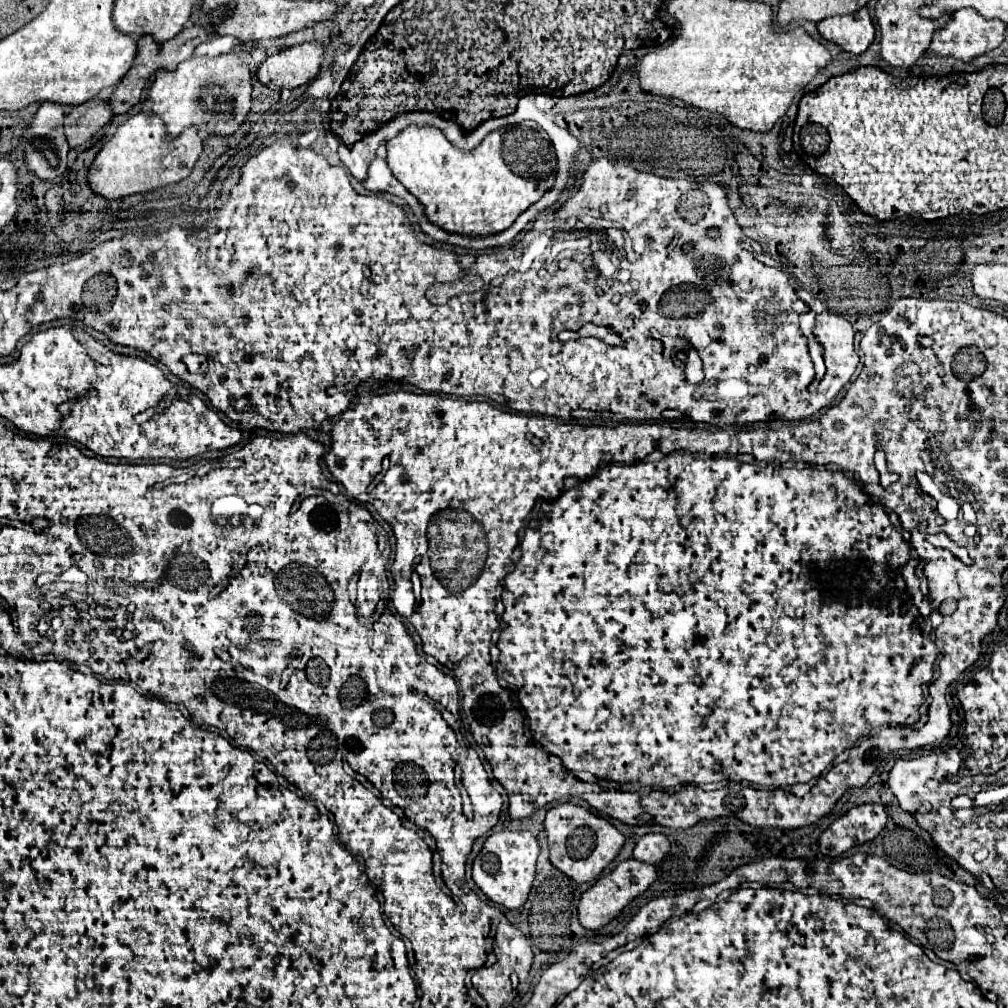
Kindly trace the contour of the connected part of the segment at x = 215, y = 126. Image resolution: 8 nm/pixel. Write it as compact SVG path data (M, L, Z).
M237 53L217 57L201 55L181 63L175 71L157 71L149 99L153 101L151 109L165 121L171 137L177 137L187 125L195 125L203 137L231 135L249 113L251 87L251 71Z

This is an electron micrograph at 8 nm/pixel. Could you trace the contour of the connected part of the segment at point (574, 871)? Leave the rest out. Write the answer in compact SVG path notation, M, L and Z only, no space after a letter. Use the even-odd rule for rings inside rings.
M561 803L547 811L545 833L549 841L551 863L577 883L585 883L599 877L601 871L619 855L625 843L623 833L613 827L607 819L597 817L585 807L573 803Z

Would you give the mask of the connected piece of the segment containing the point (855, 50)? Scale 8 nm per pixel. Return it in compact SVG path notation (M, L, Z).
M861 7L855 13L827 17L817 23L817 29L825 39L841 45L853 55L863 53L875 39L875 27L867 7Z

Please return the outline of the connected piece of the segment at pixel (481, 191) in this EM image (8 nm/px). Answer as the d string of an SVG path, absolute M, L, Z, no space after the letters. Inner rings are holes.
M531 123L511 125L505 131L501 129L491 131L491 135L487 135L483 143L479 143L479 147L471 151L459 151L459 147L453 147L451 141L443 135L443 131L437 131L437 127L411 125L387 141L387 163L391 167L391 173L425 207L425 213L431 223L451 233L481 235L481 237L493 235L511 227L513 221L553 185L555 171L557 171L555 149L551 147L549 135L541 127Z

